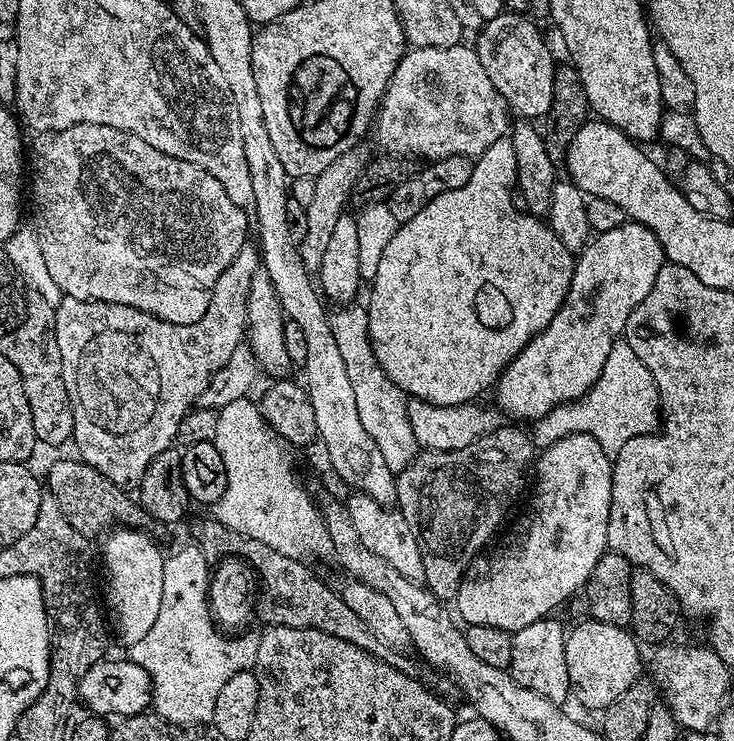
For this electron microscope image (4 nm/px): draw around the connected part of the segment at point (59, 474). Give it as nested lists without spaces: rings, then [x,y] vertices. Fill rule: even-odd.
[[[79,458],[54,461],[48,468],[46,488],[58,502],[62,514],[66,514],[66,522],[70,522],[70,526],[74,526],[74,530],[78,530],[78,534],[82,534],[83,536],[92,538],[95,537],[95,532],[104,534],[109,530],[115,529],[117,526],[137,530],[144,530],[149,527],[147,524],[150,524],[150,517],[143,506],[133,499],[133,497],[131,500],[131,498],[128,497],[131,495],[129,495],[125,489],[114,486],[114,482],[110,482],[101,472],[94,470],[94,466],[84,463],[84,461]]]

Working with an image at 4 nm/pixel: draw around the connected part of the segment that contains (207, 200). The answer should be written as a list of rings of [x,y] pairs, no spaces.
[[[79,124],[57,132],[37,132],[31,138],[33,140],[32,144],[30,140],[30,192],[32,188],[32,204],[36,207],[34,227],[42,242],[46,266],[50,269],[54,282],[58,282],[61,293],[83,300],[101,300],[107,304],[130,306],[175,324],[198,322],[198,318],[202,318],[202,314],[206,314],[210,306],[212,287],[214,282],[218,282],[218,274],[222,274],[222,270],[226,270],[226,266],[234,262],[234,254],[242,250],[250,236],[249,213],[234,206],[234,202],[230,202],[226,190],[222,190],[222,182],[218,182],[214,174],[206,174],[206,170],[182,158],[174,158],[170,154],[162,154],[162,150],[154,150],[150,142],[142,142],[142,138],[126,134],[126,130],[114,130],[114,126]]]

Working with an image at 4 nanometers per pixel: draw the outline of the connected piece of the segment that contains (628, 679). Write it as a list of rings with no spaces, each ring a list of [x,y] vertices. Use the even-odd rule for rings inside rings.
[[[591,618],[565,635],[566,669],[569,675],[571,695],[584,708],[603,710],[610,706],[634,681],[641,679],[640,648],[628,628],[610,626],[610,622],[598,622]]]

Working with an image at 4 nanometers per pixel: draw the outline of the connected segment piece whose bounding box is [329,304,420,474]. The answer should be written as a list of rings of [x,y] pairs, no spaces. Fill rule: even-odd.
[[[351,304],[335,309],[329,317],[331,330],[337,339],[338,351],[341,352],[342,362],[345,363],[346,375],[350,379],[354,400],[358,409],[358,418],[366,432],[374,439],[386,466],[394,474],[398,474],[419,455],[420,447],[411,429],[408,398],[394,382],[387,378],[382,366],[374,357],[374,350],[369,338],[369,318],[365,307]]]

